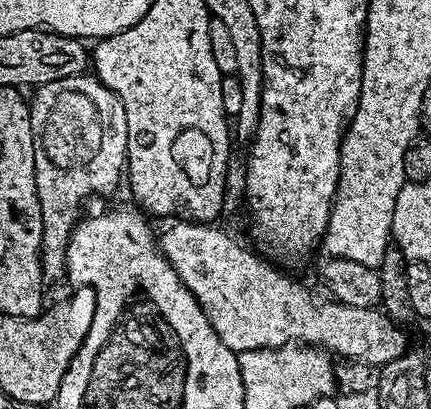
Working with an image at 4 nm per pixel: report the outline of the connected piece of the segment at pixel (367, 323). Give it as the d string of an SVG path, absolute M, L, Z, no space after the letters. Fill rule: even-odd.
M177 221L172 225L174 227L160 232L161 252L167 257L183 285L187 285L187 289L197 298L203 313L207 313L207 321L211 321L215 333L219 333L219 341L223 341L227 349L240 353L272 347L308 345L322 348L341 359L363 361L378 369L410 350L411 343L405 336L406 328L377 307L355 309L351 305L336 301L324 303L323 300L316 299L303 284L296 283L291 276L284 275L281 271L276 271L255 252L248 251L243 244L236 243L227 232L220 231L217 225L192 221Z

